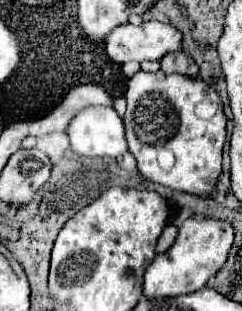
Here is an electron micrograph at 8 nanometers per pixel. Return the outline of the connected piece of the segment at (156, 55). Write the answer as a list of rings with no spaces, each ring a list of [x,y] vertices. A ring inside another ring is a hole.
[[[142,21],[140,25],[132,25],[132,23],[124,23],[118,29],[114,29],[108,37],[106,37],[106,53],[112,61],[116,63],[126,63],[126,61],[158,61],[162,59],[166,53],[178,51],[180,49],[180,41],[182,35],[176,27],[168,25],[168,23],[160,23],[160,21]]]

